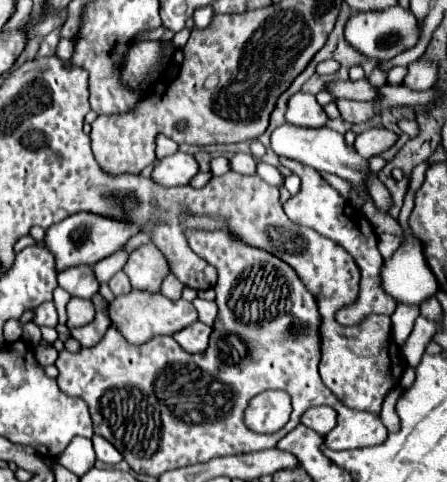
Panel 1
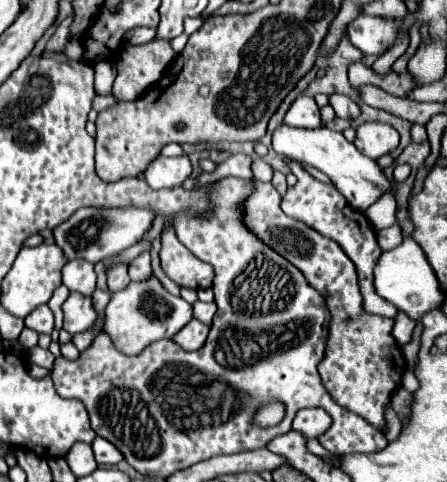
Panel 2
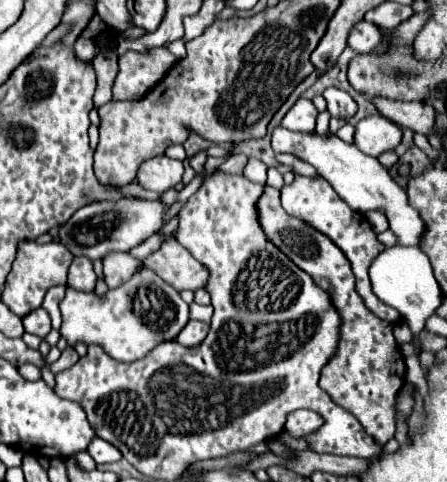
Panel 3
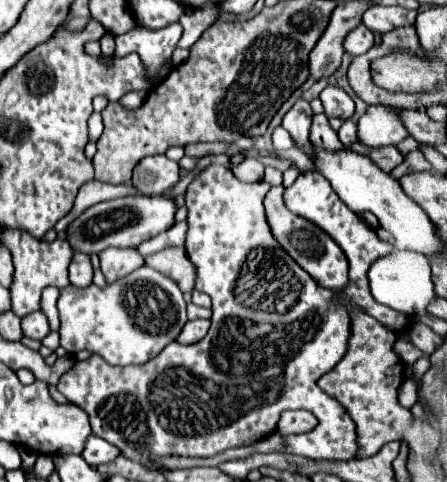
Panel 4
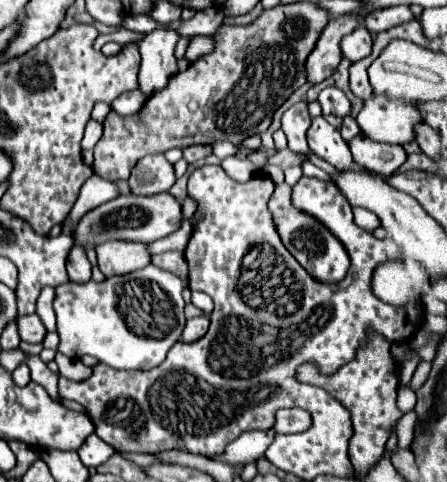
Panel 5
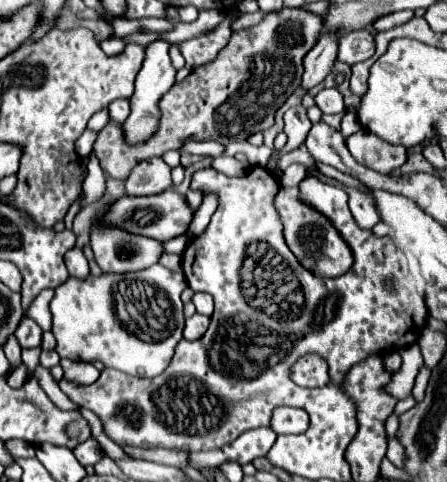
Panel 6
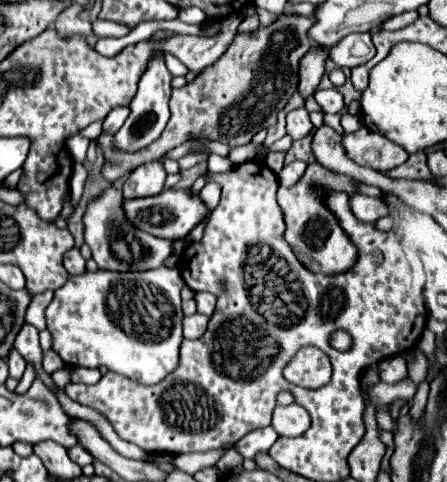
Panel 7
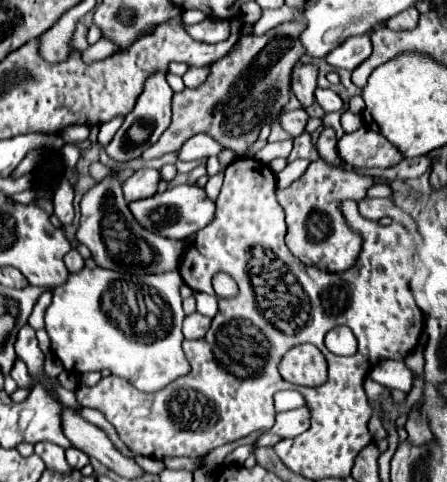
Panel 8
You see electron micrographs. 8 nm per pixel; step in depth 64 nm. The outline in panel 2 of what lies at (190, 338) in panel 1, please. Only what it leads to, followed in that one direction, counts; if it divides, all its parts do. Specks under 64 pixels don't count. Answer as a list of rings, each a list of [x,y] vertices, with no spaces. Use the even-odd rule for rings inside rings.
[[[190,320],[186,328],[182,328],[174,336],[174,342],[178,342],[184,350],[198,350],[200,346],[204,346],[208,332],[210,332],[210,326],[202,324],[200,320]]]

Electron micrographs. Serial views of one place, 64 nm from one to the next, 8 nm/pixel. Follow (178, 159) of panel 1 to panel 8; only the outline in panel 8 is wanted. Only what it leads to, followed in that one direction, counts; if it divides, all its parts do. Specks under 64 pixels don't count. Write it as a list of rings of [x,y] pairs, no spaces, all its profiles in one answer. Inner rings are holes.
[[[150,168],[136,170],[124,182],[124,198],[126,198],[126,202],[134,202],[134,200],[142,200],[142,198],[154,196],[156,188],[158,188],[158,182],[160,182],[158,170],[150,170]]]

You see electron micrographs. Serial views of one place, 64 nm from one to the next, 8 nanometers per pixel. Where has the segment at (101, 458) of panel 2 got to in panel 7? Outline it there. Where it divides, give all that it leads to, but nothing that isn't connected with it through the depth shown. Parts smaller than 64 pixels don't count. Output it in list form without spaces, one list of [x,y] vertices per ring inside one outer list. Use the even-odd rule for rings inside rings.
[[[72,446],[70,450],[68,450],[68,456],[70,456],[70,460],[72,462],[76,462],[78,466],[86,466],[86,464],[92,464],[92,456],[82,448],[82,446]]]

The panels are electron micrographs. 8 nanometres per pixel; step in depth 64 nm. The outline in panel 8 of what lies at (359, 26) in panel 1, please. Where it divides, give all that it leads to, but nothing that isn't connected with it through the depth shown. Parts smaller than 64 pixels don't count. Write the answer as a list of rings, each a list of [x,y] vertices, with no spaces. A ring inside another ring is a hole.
[[[368,34],[364,36],[352,36],[350,40],[346,40],[344,44],[340,44],[338,48],[334,48],[328,56],[326,56],[326,62],[340,70],[354,70],[360,62],[364,62],[372,52],[372,44],[370,44],[370,38]]]

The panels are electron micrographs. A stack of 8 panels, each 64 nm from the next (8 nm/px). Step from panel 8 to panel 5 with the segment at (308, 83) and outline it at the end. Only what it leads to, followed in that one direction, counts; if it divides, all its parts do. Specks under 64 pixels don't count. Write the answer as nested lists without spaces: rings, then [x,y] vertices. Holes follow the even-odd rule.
[[[354,14],[336,16],[328,22],[328,26],[324,28],[322,36],[316,42],[316,48],[310,52],[306,60],[306,80],[310,84],[326,80],[336,70],[338,62],[342,60],[340,40],[344,38],[344,34],[350,34],[358,24],[360,22],[356,20]]]

